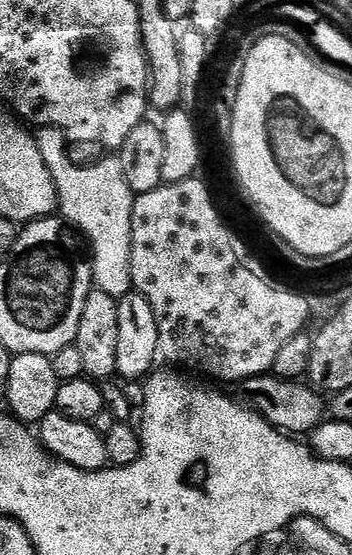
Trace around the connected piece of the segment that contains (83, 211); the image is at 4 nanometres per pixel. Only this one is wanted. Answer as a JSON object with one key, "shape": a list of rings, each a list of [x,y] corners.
{"shape":[[[39,127],[36,131],[40,157],[52,173],[58,194],[58,211],[71,227],[84,236],[94,264],[93,286],[119,300],[131,294],[132,281],[132,209],[135,193],[124,178],[121,158],[102,159],[95,167],[81,167],[66,152],[68,140],[59,127]]]}

